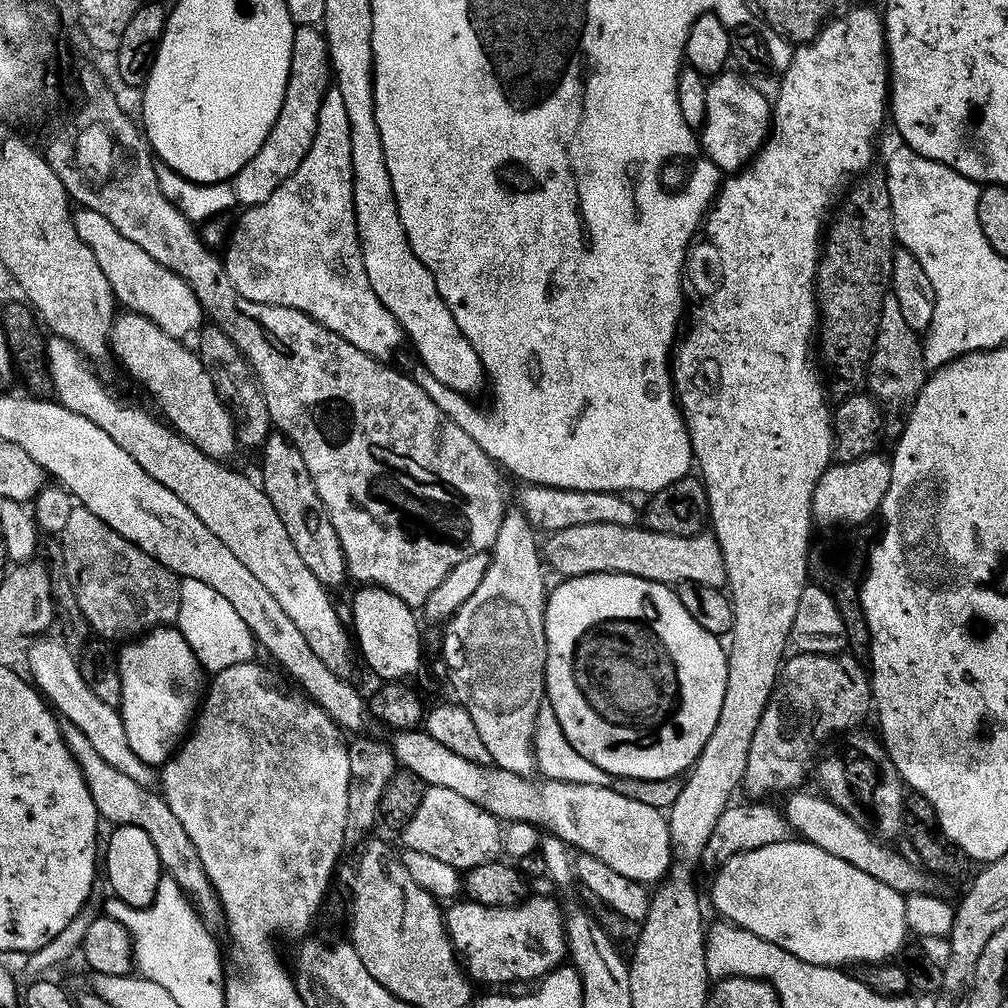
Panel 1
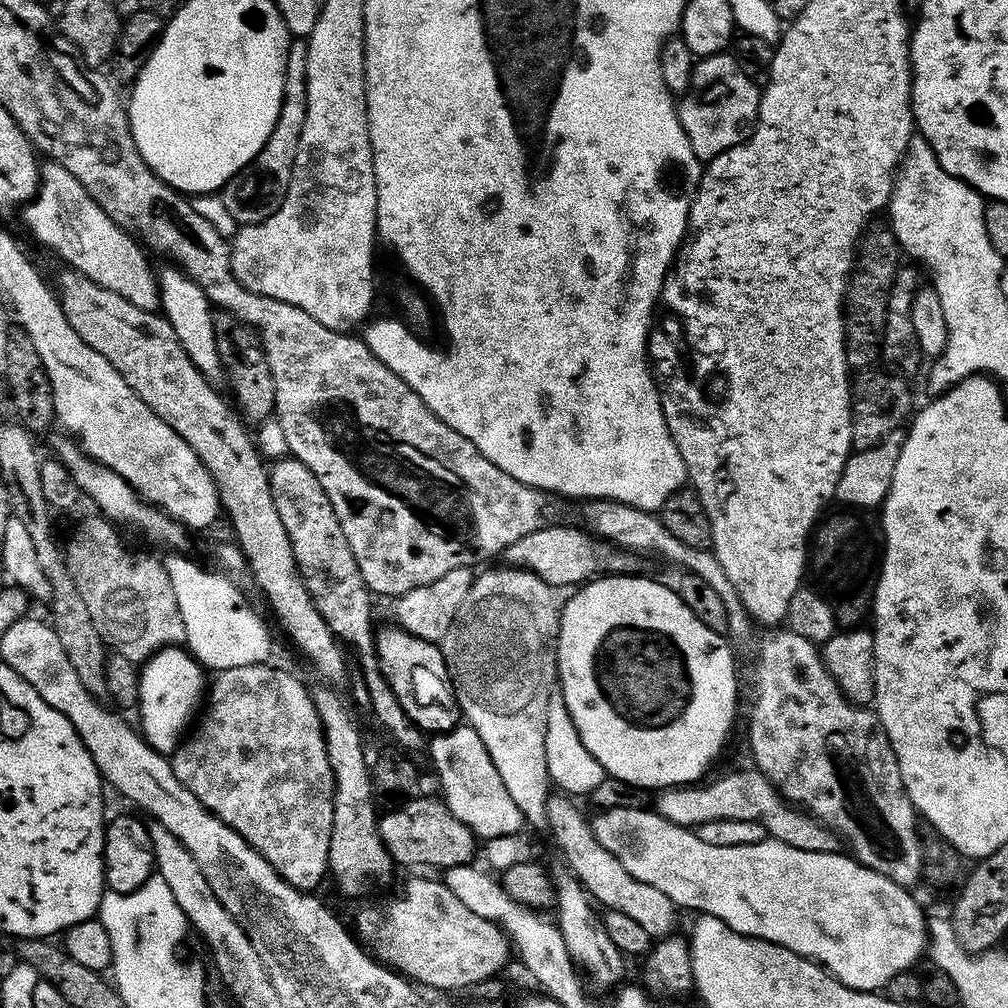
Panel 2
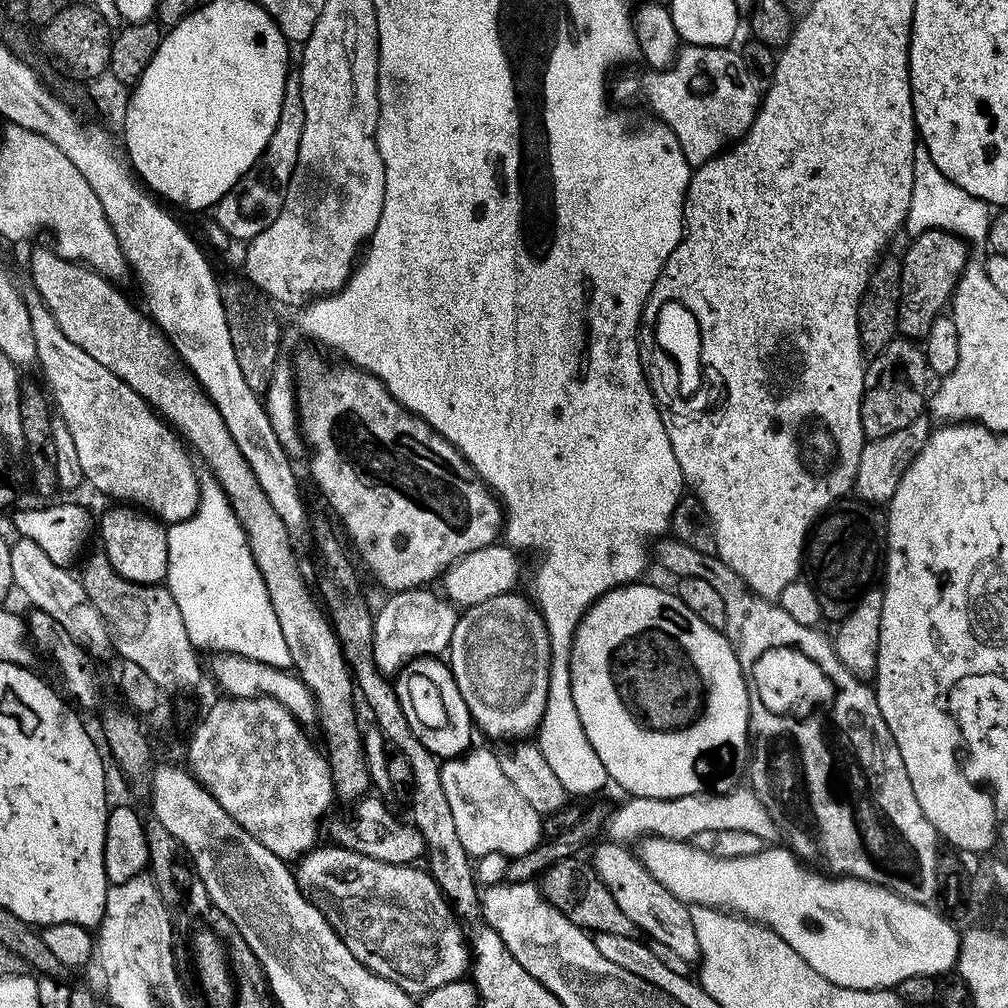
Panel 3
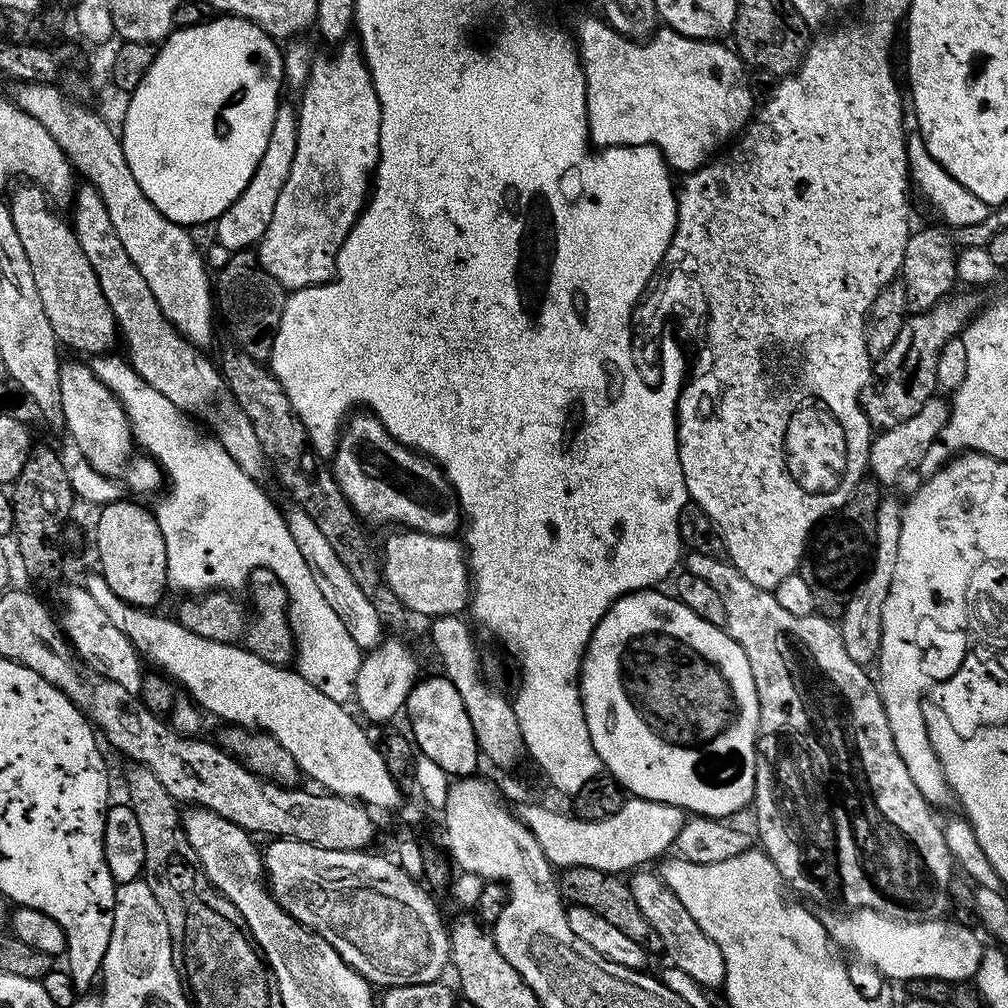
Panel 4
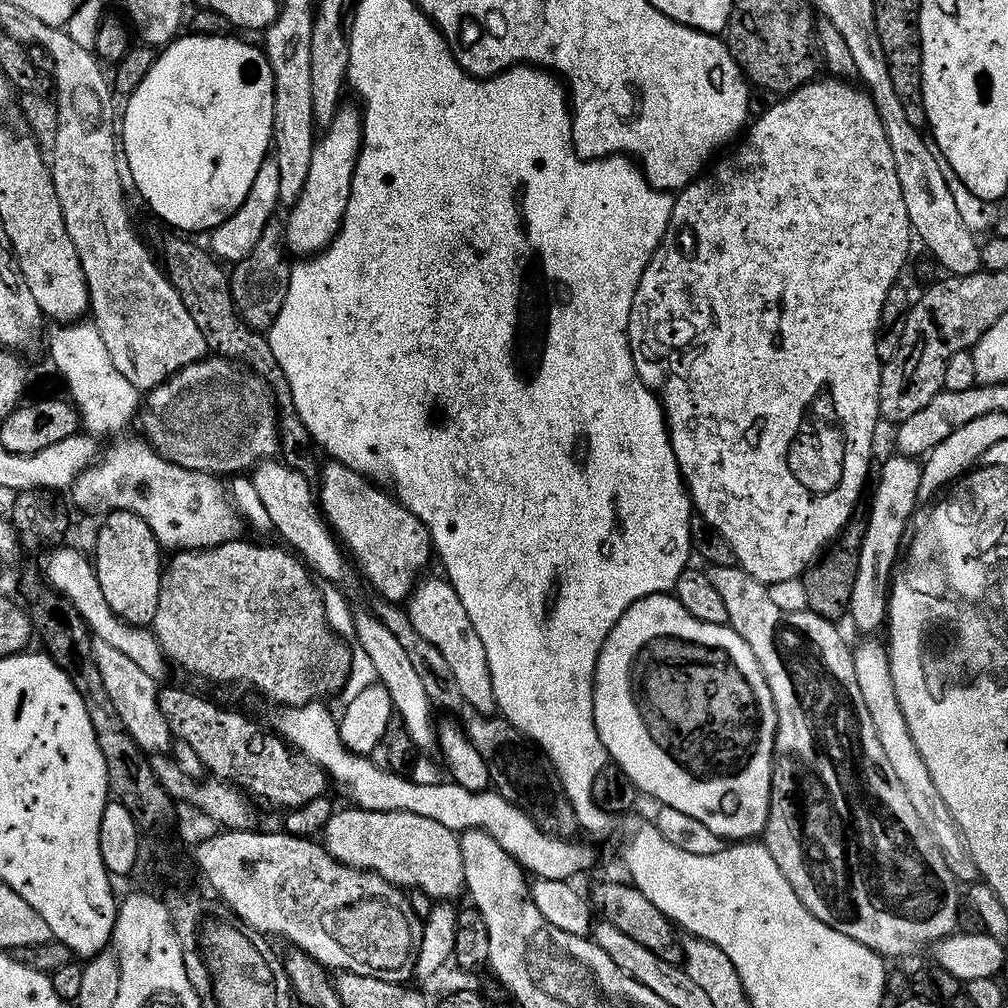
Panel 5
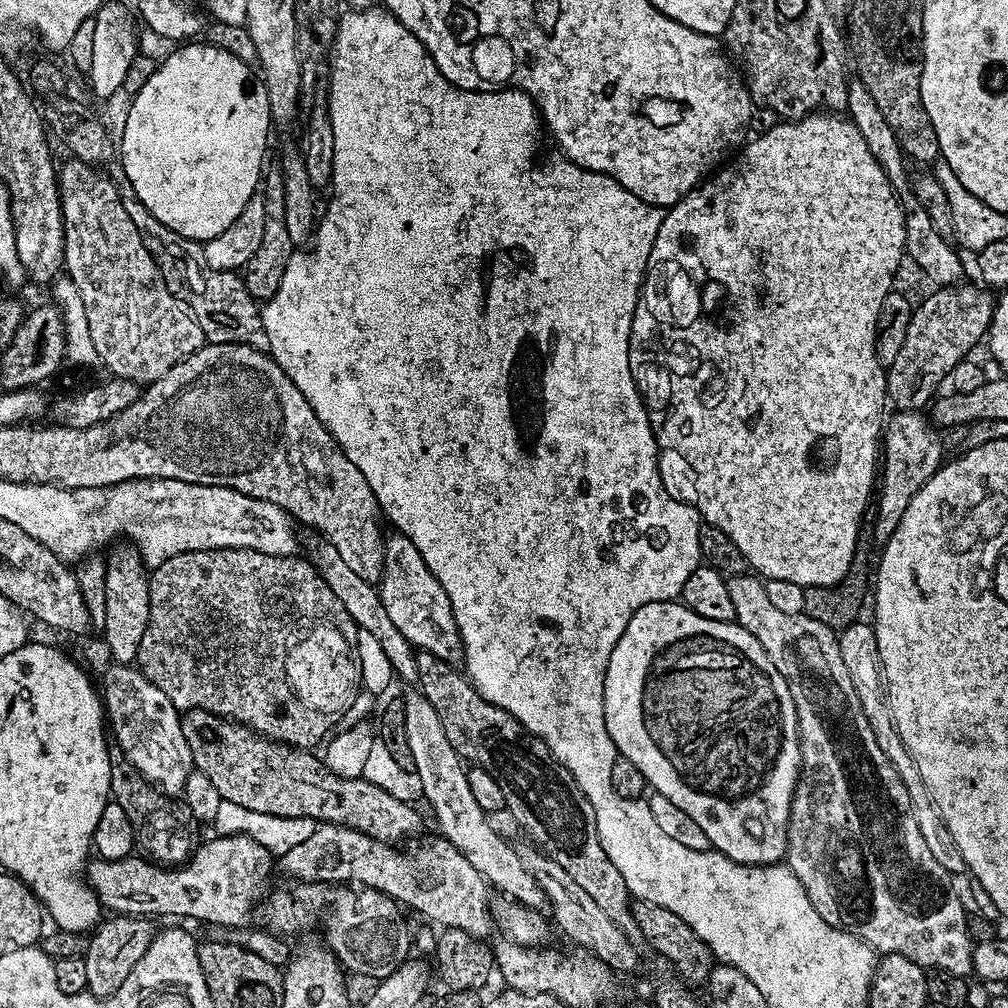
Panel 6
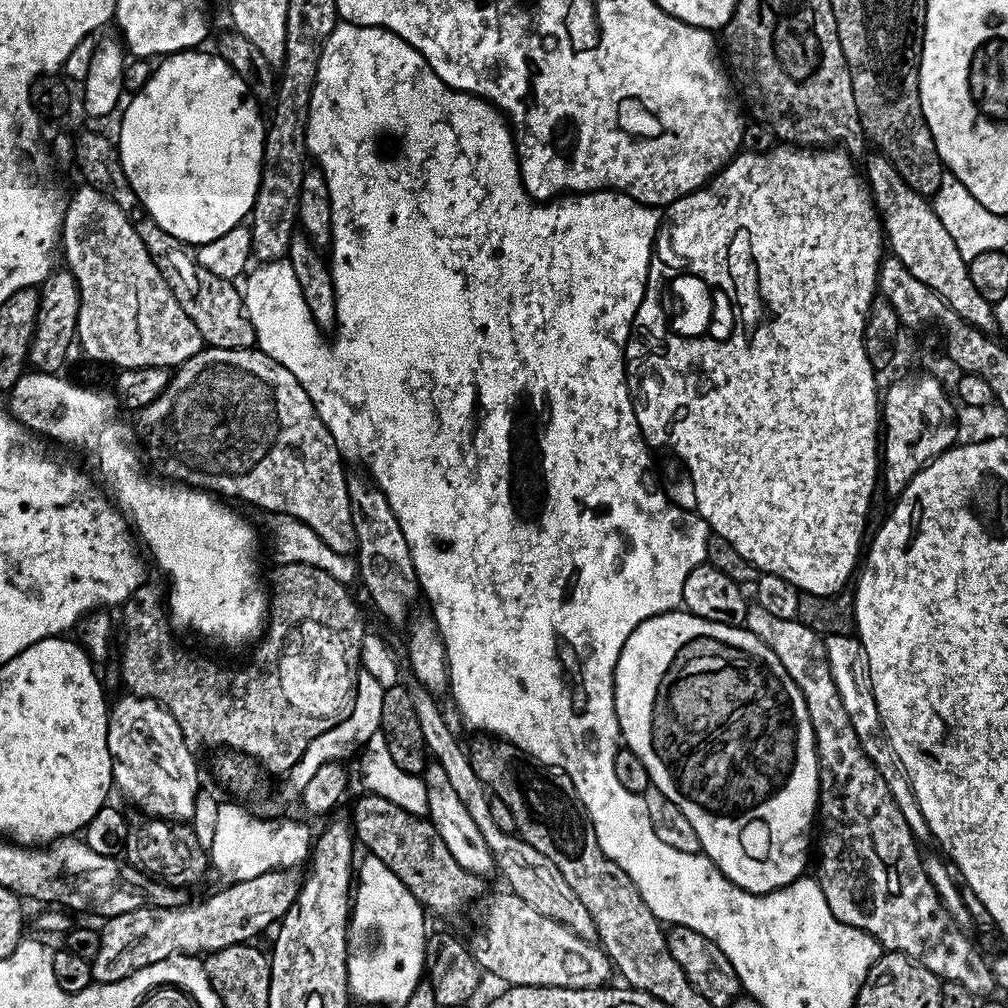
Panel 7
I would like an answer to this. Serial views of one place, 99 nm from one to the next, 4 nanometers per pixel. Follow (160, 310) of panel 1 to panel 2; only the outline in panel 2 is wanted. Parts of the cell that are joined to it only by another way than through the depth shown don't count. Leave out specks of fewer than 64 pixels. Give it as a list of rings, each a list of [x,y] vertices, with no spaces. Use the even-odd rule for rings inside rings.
[[[48,162],[41,167],[40,187],[36,197],[23,205],[23,212],[33,238],[53,248],[68,263],[65,265],[69,269],[106,290],[114,290],[114,294],[122,294],[126,302],[134,302],[134,306],[142,310],[155,312],[160,308],[158,276],[144,257],[145,249],[129,229],[120,227],[108,217],[106,210],[102,210],[100,203],[70,170],[66,170],[66,166]]]

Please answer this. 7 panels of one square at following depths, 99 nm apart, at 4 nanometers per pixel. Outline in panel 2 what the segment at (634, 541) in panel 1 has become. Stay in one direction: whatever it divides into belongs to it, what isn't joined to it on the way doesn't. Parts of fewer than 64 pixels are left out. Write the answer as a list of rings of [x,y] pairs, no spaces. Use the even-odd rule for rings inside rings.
[[[551,524],[518,538],[503,551],[503,559],[508,559],[505,561],[509,565],[527,568],[553,590],[561,590],[560,588],[566,587],[567,584],[579,586],[601,574],[632,574],[637,571],[637,557],[633,553],[617,550],[604,542],[597,543],[587,531]]]

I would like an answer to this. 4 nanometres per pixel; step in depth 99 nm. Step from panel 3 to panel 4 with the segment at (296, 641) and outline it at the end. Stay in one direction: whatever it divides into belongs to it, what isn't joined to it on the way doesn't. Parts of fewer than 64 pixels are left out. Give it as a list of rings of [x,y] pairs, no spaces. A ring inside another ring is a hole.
[[[31,182],[13,187],[12,200],[8,209],[22,241],[22,250],[26,250],[26,259],[30,262],[30,271],[34,274],[34,283],[38,285],[38,298],[42,298],[42,310],[50,318],[57,341],[61,345],[69,344],[76,352],[104,354],[118,344],[116,319],[110,306],[98,286],[98,278],[90,266],[90,258],[82,254],[82,246],[76,237],[76,229],[67,219],[55,212],[53,201],[47,192],[37,188]]]

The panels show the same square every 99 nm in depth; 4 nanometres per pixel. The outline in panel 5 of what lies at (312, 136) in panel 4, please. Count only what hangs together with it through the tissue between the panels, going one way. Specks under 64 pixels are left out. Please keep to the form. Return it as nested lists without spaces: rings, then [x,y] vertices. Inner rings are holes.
[[[347,106],[337,108],[332,121],[319,133],[302,194],[298,194],[298,198],[287,209],[288,220],[283,221],[282,239],[285,249],[293,257],[311,258],[323,252],[338,234],[346,214],[346,202],[350,202],[350,182],[354,178],[354,166],[360,153],[361,135],[361,109]]]

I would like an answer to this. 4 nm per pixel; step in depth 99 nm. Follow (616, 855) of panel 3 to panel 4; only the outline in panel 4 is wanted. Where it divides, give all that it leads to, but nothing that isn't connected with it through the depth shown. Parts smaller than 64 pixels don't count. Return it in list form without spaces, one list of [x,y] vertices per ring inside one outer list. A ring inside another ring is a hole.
[[[652,870],[633,871],[627,885],[646,922],[650,922],[654,930],[658,930],[658,938],[662,938],[664,952],[672,959],[669,960],[671,967],[690,974],[690,978],[694,978],[694,982],[698,982],[705,990],[719,989],[726,978],[726,958],[722,958],[722,950],[718,950],[718,942],[707,936],[702,926],[694,922],[694,918],[690,918],[690,913],[686,910],[686,906],[682,906],[682,902],[678,902],[674,890],[665,886],[663,879],[657,873],[655,876],[648,871]]]

